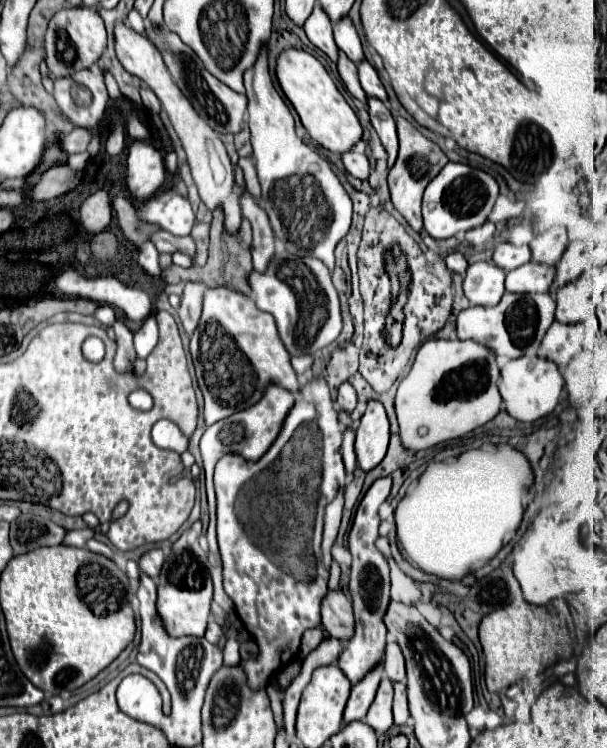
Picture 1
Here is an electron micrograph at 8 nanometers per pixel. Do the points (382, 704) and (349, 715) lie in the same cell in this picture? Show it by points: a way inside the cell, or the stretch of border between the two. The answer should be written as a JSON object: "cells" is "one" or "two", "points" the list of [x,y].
{"cells":"two","points":[[364,720],[366,718],[366,715],[368,714],[369,708],[372,706],[372,703],[374,702],[381,681],[381,676],[384,673]]}

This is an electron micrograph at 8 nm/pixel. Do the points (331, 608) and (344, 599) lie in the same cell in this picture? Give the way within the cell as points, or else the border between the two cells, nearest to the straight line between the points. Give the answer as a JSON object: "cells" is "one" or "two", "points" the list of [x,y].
{"cells":"one","points":[[337,603]]}

